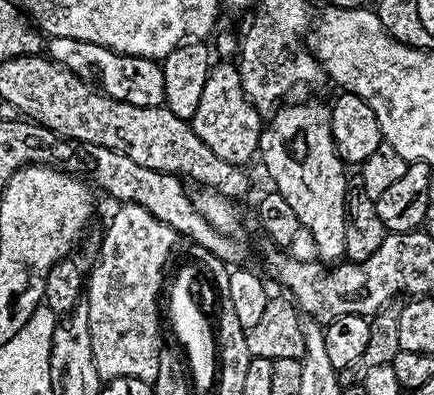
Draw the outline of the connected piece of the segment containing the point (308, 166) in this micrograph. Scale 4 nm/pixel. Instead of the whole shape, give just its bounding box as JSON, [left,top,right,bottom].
[257,102,351,264]

